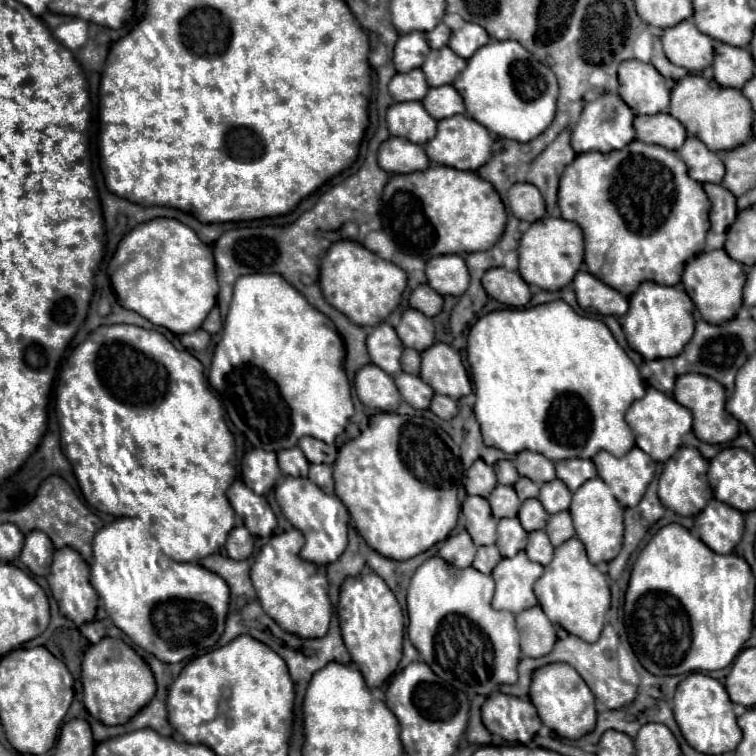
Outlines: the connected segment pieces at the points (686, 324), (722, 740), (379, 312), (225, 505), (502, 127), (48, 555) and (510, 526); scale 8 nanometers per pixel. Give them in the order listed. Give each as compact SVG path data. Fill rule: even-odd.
M644 281L640 289L630 295L630 309L622 319L626 339L634 351L646 359L676 357L694 333L694 303L680 287L666 287L654 281Z
M688 673L676 687L674 695L674 717L676 723L688 741L700 753L722 755L734 751L740 743L742 731L736 725L736 715L732 711L734 703L730 701L724 685L704 673Z
M336 241L322 259L320 287L326 301L344 313L350 323L374 327L398 307L402 291L406 289L406 273L356 241Z
M102 325L92 332L86 341L75 347L62 365L54 411L59 425L61 450L72 463L78 485L84 493L84 500L90 507L116 517L138 517L148 513L154 525L154 537L160 543L162 551L168 557L172 555L172 561L200 561L224 545L230 529L234 527L234 509L226 499L226 489L234 481L232 477L235 477L236 473L232 465L232 457L235 454L234 437L224 421L224 409L208 389L204 367L196 357L192 357L188 351L178 351L162 333L154 329L148 331L136 325Z
M490 41L480 47L466 69L454 81L456 91L464 97L466 111L488 131L520 143L538 137L554 119L558 83L550 67L542 65L518 41Z
M32 531L26 535L24 549L20 553L20 561L34 573L34 575L48 575L52 563L54 545L50 537L42 531Z
M514 517L512 521L498 521L498 541L496 547L500 549L502 557L514 557L518 551L522 551L528 543L528 533L520 525L520 521Z

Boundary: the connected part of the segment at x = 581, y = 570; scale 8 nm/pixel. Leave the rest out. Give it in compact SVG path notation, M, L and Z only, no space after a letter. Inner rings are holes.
M572 537L556 549L552 563L544 567L544 575L534 583L534 593L553 624L588 643L594 643L600 637L600 631L606 623L604 615L610 609L608 577L588 561L580 539Z

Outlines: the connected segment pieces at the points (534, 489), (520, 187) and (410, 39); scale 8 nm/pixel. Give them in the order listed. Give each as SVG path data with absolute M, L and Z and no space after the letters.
M520 477L518 483L514 485L514 489L516 489L520 501L526 501L530 497L538 497L538 491L540 491L540 487L534 481L530 481L528 477Z
M514 183L508 191L508 197L510 197L512 215L522 221L534 223L546 215L544 199L538 187L534 187L532 183Z
M414 31L400 35L394 45L394 67L398 73L408 73L408 69L416 69L424 63L424 57L428 57L430 47L426 43L424 33Z

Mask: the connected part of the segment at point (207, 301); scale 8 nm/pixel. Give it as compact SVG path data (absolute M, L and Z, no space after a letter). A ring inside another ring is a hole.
M152 219L146 223L140 223L134 227L118 245L116 255L112 257L108 265L108 277L112 281L114 293L124 309L136 311L144 319L148 319L152 325L166 327L176 335L196 331L206 315L212 311L216 305L218 295L218 281L216 277L216 267L214 267L214 257L212 249L204 245L196 233L180 223L178 219Z

